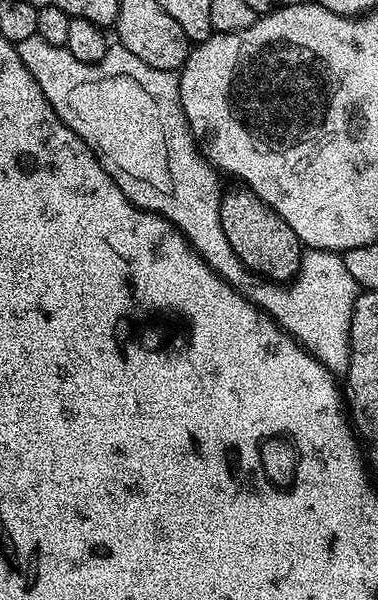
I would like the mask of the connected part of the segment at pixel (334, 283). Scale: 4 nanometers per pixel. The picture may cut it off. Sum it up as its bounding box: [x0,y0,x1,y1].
[16,34,362,372]

